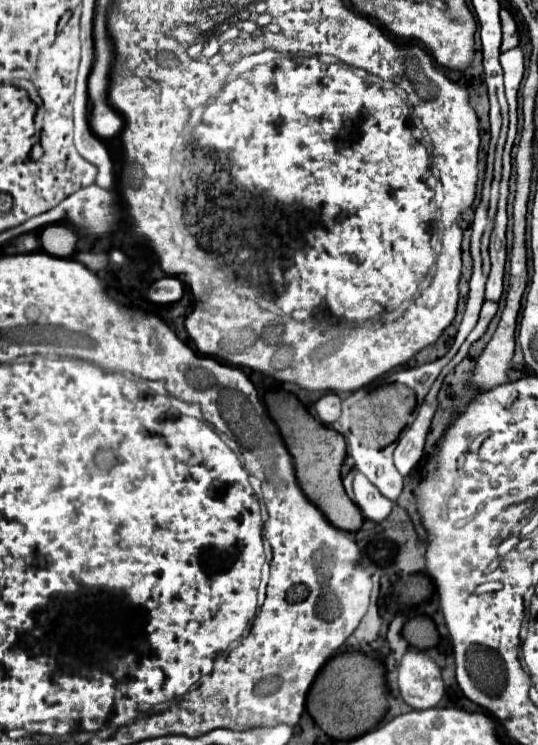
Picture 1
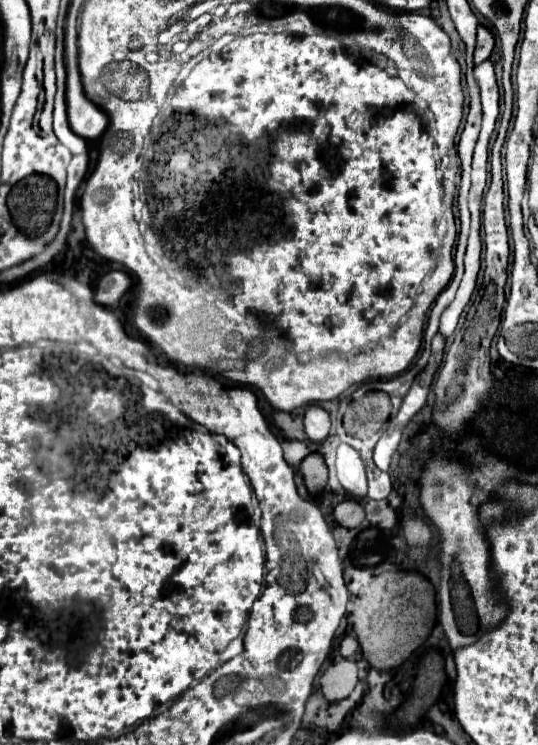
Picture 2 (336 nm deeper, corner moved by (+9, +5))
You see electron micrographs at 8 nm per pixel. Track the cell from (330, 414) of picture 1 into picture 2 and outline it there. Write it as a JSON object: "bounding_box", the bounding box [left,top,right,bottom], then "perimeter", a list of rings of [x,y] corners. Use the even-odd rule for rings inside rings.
{"bounding_box":[304,405,330,443],"perimeter":[[[318,405],[308,407],[306,417],[304,417],[304,431],[306,431],[306,437],[310,441],[314,441],[314,443],[324,441],[328,437],[328,431],[330,431],[328,413],[322,407],[318,407]]]}

